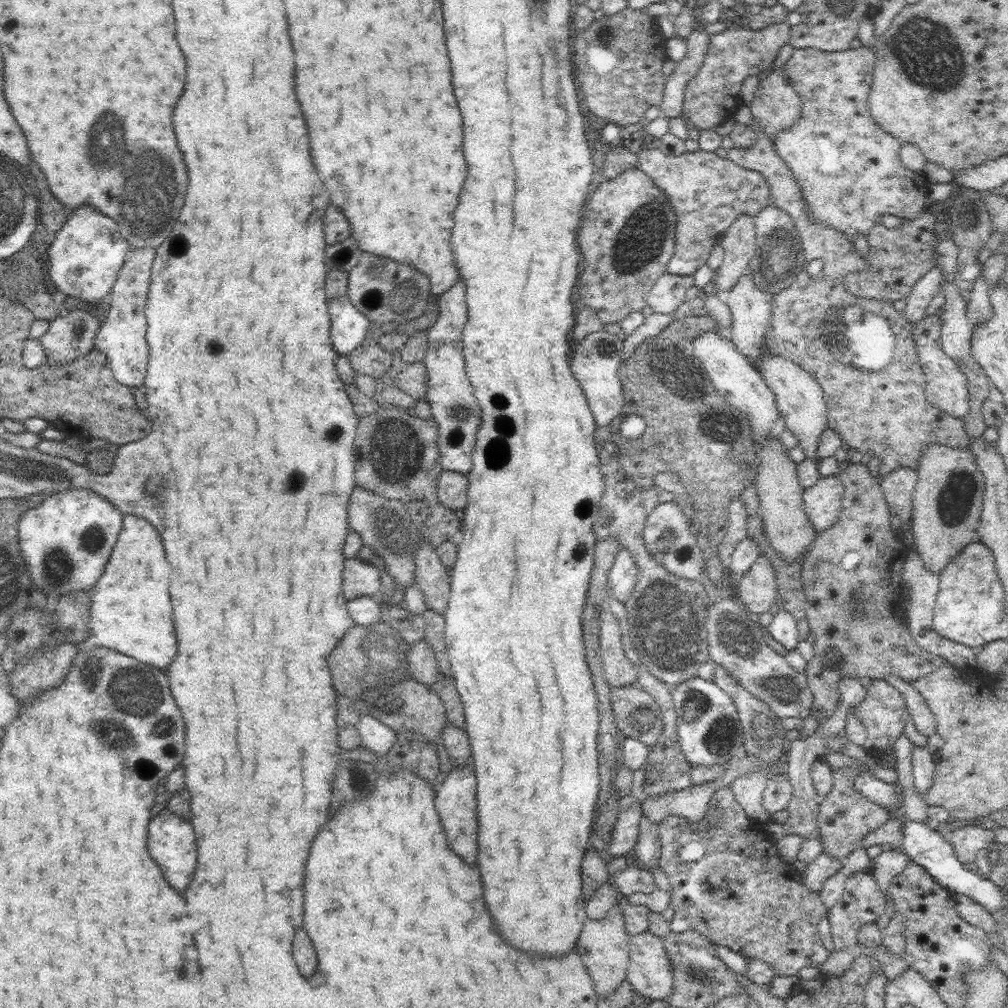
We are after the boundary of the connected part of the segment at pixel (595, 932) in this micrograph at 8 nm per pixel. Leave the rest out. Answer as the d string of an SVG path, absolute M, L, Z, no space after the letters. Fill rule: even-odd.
M613 904L613 908L607 912L605 918L587 918L581 930L581 936L575 946L577 954L581 956L593 984L595 994L599 996L613 996L613 992L623 984L627 978L627 966L629 966L629 934L625 930L625 920L619 904Z

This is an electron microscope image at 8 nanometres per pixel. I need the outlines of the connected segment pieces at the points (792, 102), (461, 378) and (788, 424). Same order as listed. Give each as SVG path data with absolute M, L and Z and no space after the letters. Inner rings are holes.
M783 68L759 76L759 88L749 108L757 128L771 144L779 132L793 128L801 118L801 98L787 82Z
M457 280L453 288L445 290L439 300L439 318L437 322L427 328L427 352L423 358L427 370L427 404L431 408L433 420L437 422L437 448L441 454L441 470L469 474L473 468L473 450L475 450L475 436L481 426L481 406L475 400L473 386L469 384L465 372L465 358L463 358L463 342L461 332L467 324L467 304L465 304L467 286Z
M765 352L761 360L755 362L755 368L763 376L769 390L775 394L777 412L781 416L781 428L789 430L795 436L797 446L803 448L805 452L805 458L817 460L817 446L821 434L827 430L827 406L819 382L809 372L805 372L799 364L771 352Z

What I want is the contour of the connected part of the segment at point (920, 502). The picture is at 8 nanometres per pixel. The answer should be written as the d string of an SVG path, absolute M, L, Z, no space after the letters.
M927 444L923 448L913 490L913 550L919 552L925 568L939 574L971 540L983 510L983 472L975 462L971 448L951 448L943 444Z

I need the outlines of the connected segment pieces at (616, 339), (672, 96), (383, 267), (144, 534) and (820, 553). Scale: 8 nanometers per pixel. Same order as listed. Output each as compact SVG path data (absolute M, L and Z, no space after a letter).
M599 330L599 332L587 334L577 344L573 358L571 358L571 372L587 398L589 412L591 412L597 428L611 424L613 418L621 412L621 408L625 404L621 378L619 378L621 348L623 348L623 336L615 336L615 334L607 334L605 330Z
M693 28L691 36L687 38L685 56L677 62L675 70L665 80L663 98L661 98L659 108L663 110L663 114L667 118L683 116L683 98L685 98L683 94L685 94L685 86L699 72L699 68L703 66L703 60L705 60L705 54L707 54L707 44L709 44L709 34L699 32L699 30Z
M361 252L361 258L355 268L347 274L347 298L367 320L373 324L379 322L411 322L423 314L423 306L427 304L429 278L415 270L411 264L397 264L389 258L379 258Z
M123 516L105 570L97 584L87 590L91 598L89 638L77 646L77 652L85 652L91 646L105 646L167 672L171 658L175 656L175 632L171 624L167 584L169 564L163 558L159 534L141 518Z
M845 464L841 468L839 480L843 480L841 514L831 528L817 532L805 560L801 562L805 614L807 614L809 632L815 638L813 658L805 668L805 678L807 678L807 688L813 694L813 708L809 714L817 720L817 724L827 722L827 718L835 714L839 706L837 684L843 676L885 682L885 676L893 674L903 682L911 684L921 676L933 674L935 670L939 670L939 666L945 664L943 656L935 656L919 650L919 646L913 642L907 630L901 596L903 596L903 560L907 558L909 548L901 540L901 534L893 534L889 528L891 512L881 492L879 478L871 476L867 466L863 464Z

